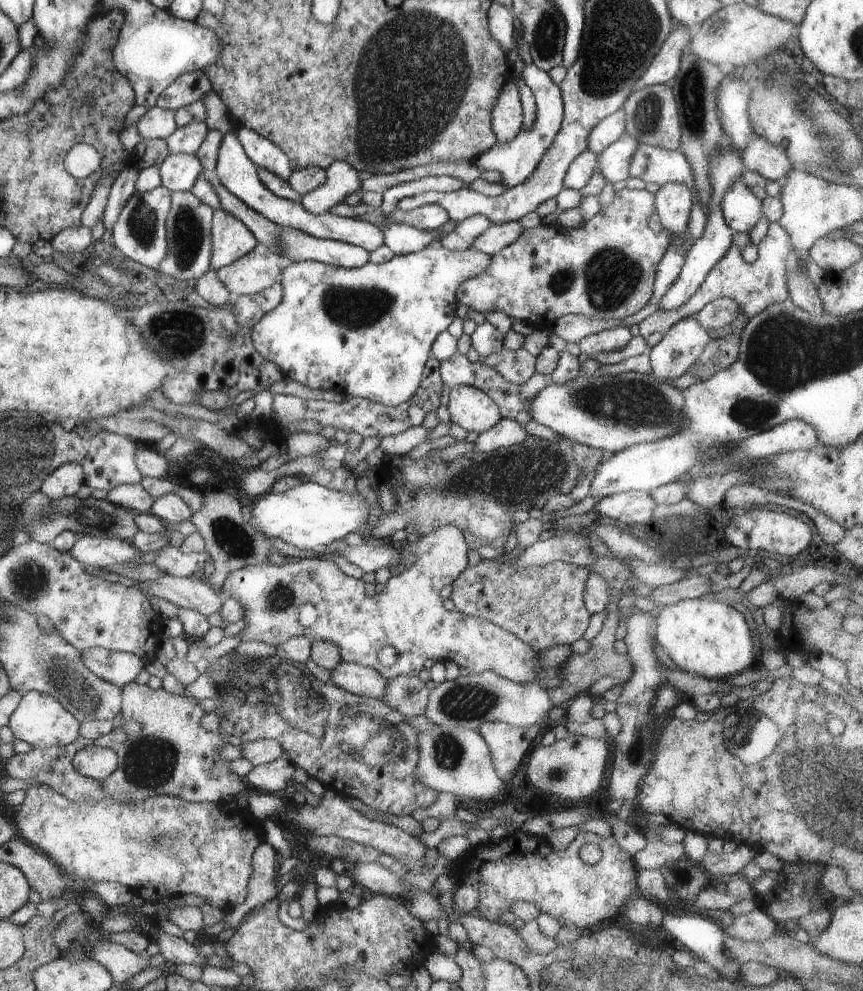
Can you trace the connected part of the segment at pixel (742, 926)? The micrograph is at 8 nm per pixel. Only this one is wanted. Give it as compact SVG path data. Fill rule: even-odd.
M753 909L747 914L735 917L735 920L722 928L726 936L743 941L762 941L775 933L774 921L764 909Z

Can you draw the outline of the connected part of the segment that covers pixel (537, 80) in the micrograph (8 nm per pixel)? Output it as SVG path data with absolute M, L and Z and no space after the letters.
M532 62L527 64L521 72L521 78L525 82L525 86L531 89L535 102L535 120L531 124L529 130L521 130L517 132L517 136L511 142L493 143L484 153L481 153L473 162L482 172L484 170L493 170L498 172L501 180L500 183L505 186L505 190L513 188L517 184L521 184L527 176L535 170L537 163L541 160L541 156L553 139L559 132L562 121L562 98L560 88L549 80L546 72L539 70Z

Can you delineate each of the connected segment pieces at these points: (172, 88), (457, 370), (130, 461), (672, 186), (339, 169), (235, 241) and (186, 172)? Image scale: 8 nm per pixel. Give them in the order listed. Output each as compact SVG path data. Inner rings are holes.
M201 69L177 76L167 88L161 90L155 105L162 109L177 110L182 106L199 101L211 90L209 78Z
M457 352L451 354L449 358L439 361L438 369L442 384L445 388L451 389L453 386L478 388L485 392L497 405L500 418L515 420L515 422L521 425L525 423L526 416L529 414L529 412L527 412L529 400L531 400L539 390L543 390L549 382L547 377L535 371L523 384L513 384L507 382L507 380L505 380L501 374L495 372L493 368L481 364L479 360L470 362L465 355L457 354Z
M97 431L97 433L87 440L89 446L86 447L85 458L81 460L81 468L83 468L84 485L92 489L110 491L119 484L137 484L140 480L140 472L137 470L134 461L135 445L126 436L108 433L105 431Z
M681 182L662 183L654 193L653 205L669 241L679 234L685 234L694 200L691 188Z
M333 161L325 172L326 180L321 186L301 195L301 206L311 214L327 213L337 202L361 190L363 175L346 162Z
M221 208L212 211L211 258L209 268L216 271L253 250L257 239L235 216Z
M170 153L159 164L161 185L170 192L189 190L202 172L204 172L203 168L193 153Z

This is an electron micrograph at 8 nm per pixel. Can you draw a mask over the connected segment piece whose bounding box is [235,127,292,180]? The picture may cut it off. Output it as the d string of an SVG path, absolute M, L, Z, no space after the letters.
M235 128L235 136L241 143L247 158L256 167L269 170L281 180L287 180L291 176L292 168L285 153L269 140L265 140L249 128Z

